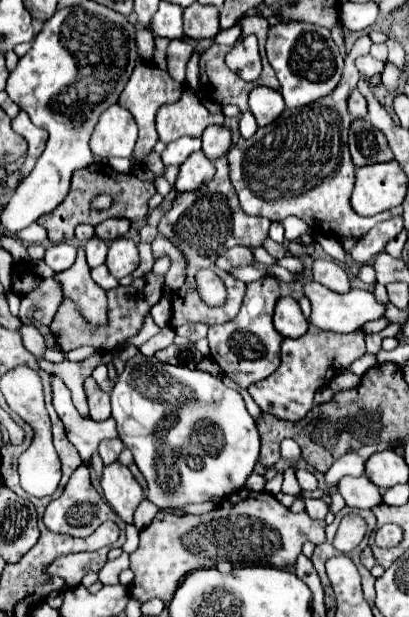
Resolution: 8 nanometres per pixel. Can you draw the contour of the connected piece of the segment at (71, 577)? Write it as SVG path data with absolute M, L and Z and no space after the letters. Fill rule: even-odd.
M100 549L94 553L74 553L66 557L58 557L52 565L46 567L48 577L62 577L64 579L64 591L78 587L82 577L86 573L98 573L106 563L108 549Z

